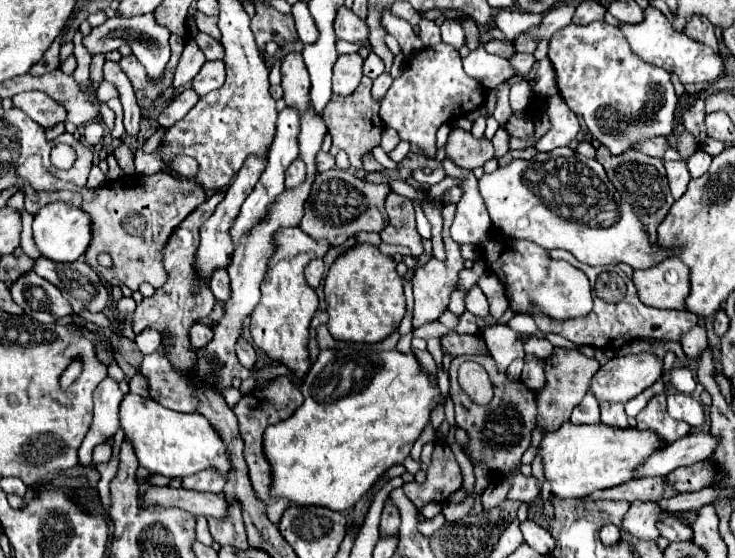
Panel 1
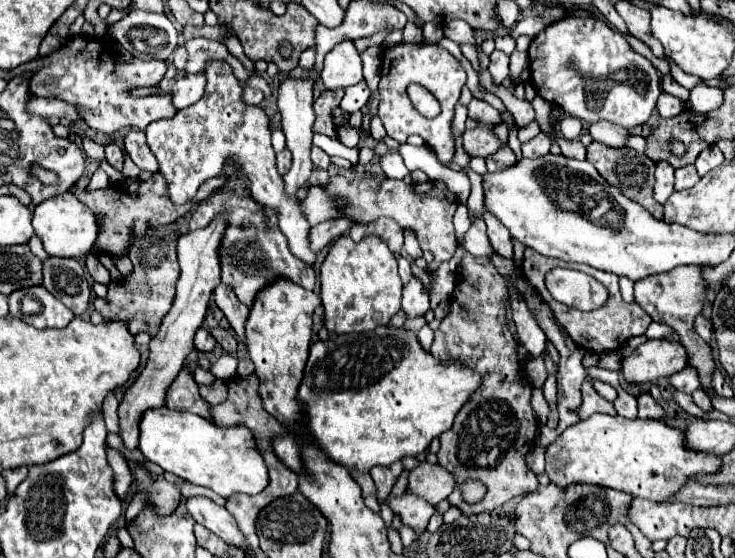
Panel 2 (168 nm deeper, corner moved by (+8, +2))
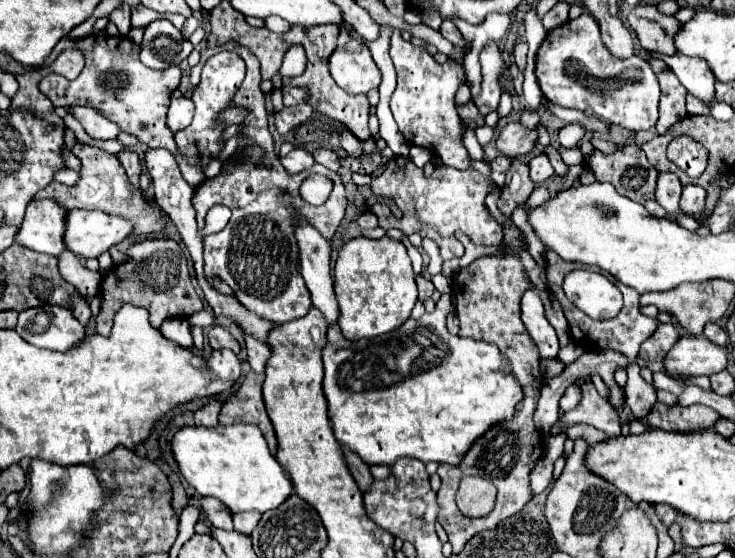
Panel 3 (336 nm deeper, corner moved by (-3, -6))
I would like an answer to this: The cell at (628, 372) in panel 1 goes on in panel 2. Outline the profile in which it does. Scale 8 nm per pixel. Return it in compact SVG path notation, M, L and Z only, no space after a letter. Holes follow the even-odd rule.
M648 339L622 361L622 377L630 383L652 383L688 365L688 353L676 339Z

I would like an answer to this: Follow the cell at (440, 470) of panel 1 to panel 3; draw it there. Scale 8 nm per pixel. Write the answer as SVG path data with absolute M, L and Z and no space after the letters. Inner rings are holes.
M463 477L457 489L457 507L467 517L489 515L495 507L497 490L495 485L481 477Z

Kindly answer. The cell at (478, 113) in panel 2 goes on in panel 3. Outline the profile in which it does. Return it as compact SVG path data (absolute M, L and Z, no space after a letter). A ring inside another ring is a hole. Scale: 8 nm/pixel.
M469 101L465 107L461 107L459 109L459 115L461 115L461 119L465 121L465 125L467 127L481 127L481 125L485 125L485 117L483 115L479 115L479 109L475 107L475 103L473 101Z

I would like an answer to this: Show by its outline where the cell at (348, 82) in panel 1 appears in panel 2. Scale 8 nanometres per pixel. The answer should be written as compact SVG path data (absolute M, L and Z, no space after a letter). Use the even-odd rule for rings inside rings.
M352 41L336 45L324 59L322 81L326 89L350 87L362 81L362 59Z

